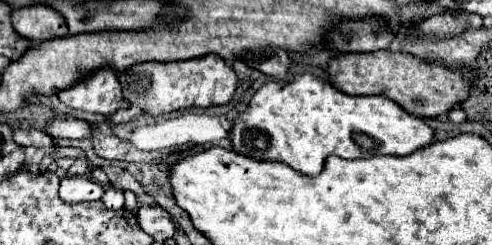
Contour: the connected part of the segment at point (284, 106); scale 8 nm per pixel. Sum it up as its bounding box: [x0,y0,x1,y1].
[234,73,436,177]

